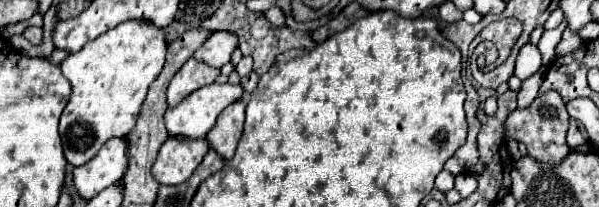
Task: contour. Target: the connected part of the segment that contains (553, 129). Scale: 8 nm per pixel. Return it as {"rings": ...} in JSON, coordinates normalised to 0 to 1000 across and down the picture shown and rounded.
{"rings":[[[917,440],[903,469],[896,469],[886,517],[880,527],[860,527],[850,546],[840,643],[843,671],[860,671],[860,681],[873,681],[880,700],[883,758],[890,758],[900,787],[917,787],[917,797],[933,797],[937,768],[943,768],[943,749],[953,739],[953,710],[943,681],[943,643],[950,614],[950,546],[943,527],[943,498],[937,488],[937,469],[927,440]]]}

